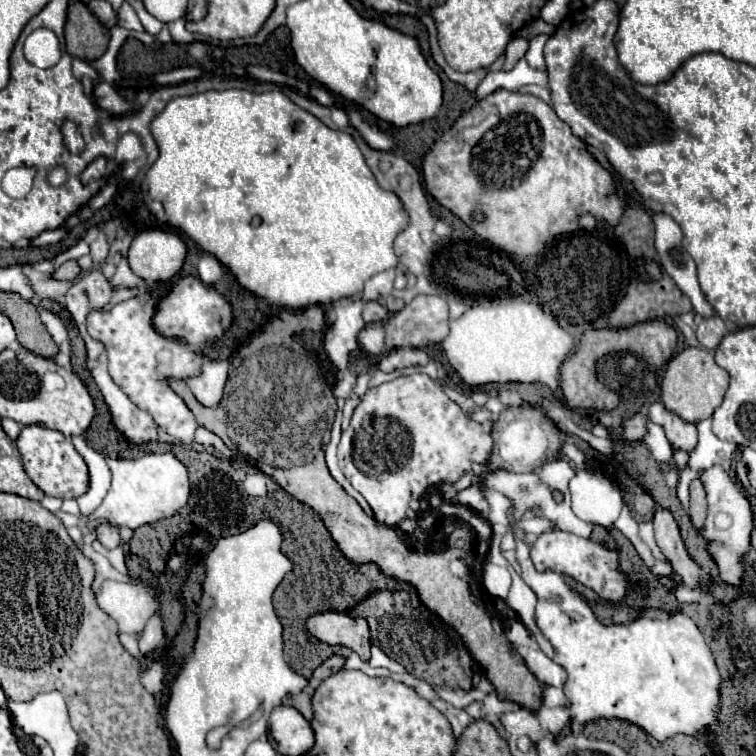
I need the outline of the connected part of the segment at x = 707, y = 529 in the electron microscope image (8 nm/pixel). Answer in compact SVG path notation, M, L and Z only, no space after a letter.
M711 466L701 472L701 482L707 492L707 520L701 530L701 534L709 540L709 552L717 560L717 566L721 570L721 580L727 584L739 584L743 576L741 560L749 550L749 536L753 528L753 512L747 496L743 494L741 486L729 478L729 474L723 470L723 466Z

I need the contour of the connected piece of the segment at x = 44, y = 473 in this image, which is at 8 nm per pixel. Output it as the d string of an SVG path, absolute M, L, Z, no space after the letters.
M31 424L31 426L21 428L21 434L15 442L17 442L19 454L23 458L25 472L47 496L77 498L87 490L87 480L89 480L87 464L77 454L73 444L65 438L65 434L45 428L45 426L39 426L39 424Z

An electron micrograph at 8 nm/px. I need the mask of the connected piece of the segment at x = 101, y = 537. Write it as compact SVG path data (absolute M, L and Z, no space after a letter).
M99 526L95 530L97 534L97 540L105 546L105 548L117 548L119 542L121 542L121 536L119 536L119 530L115 526Z

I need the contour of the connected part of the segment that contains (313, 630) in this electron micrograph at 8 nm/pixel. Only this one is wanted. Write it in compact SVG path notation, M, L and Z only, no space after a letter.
M323 612L333 616L311 616L307 630L321 642L339 644L355 650L361 660L369 660L369 626L363 618L351 618L341 612Z

